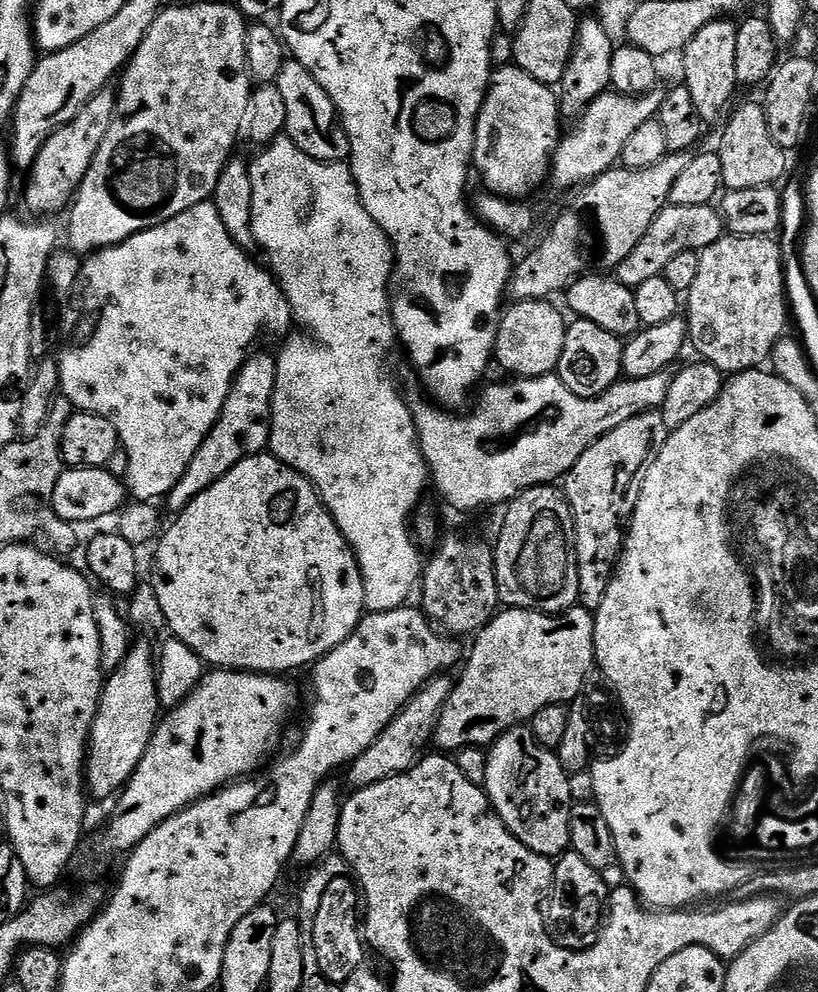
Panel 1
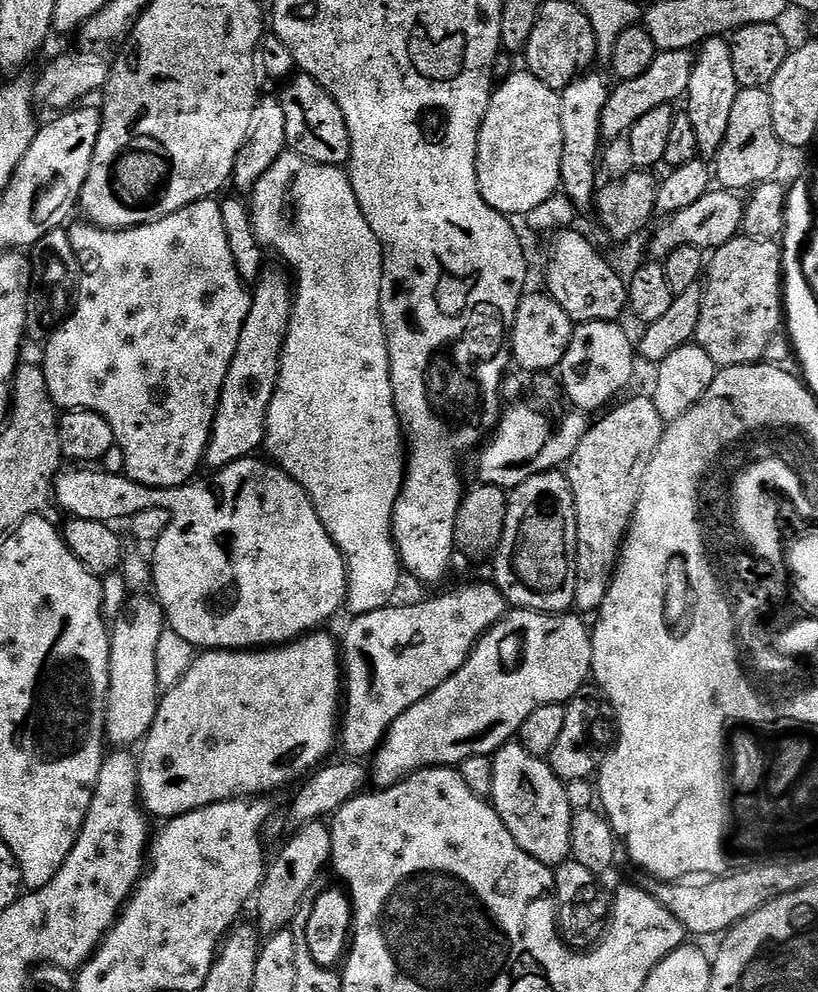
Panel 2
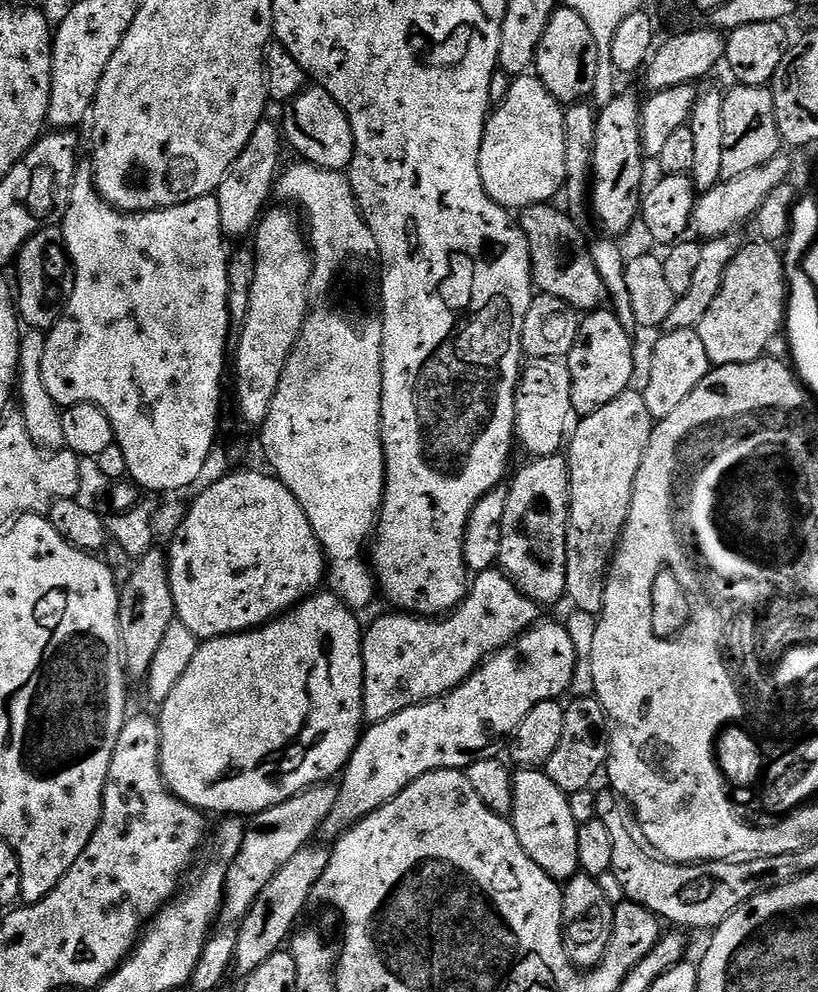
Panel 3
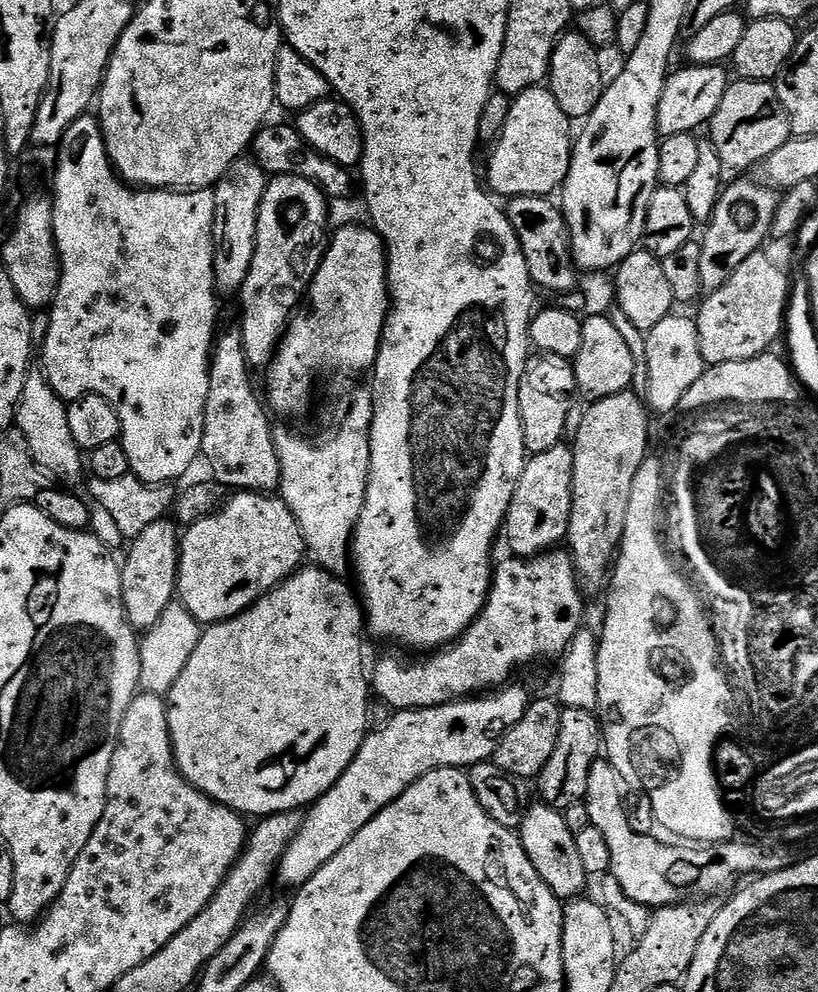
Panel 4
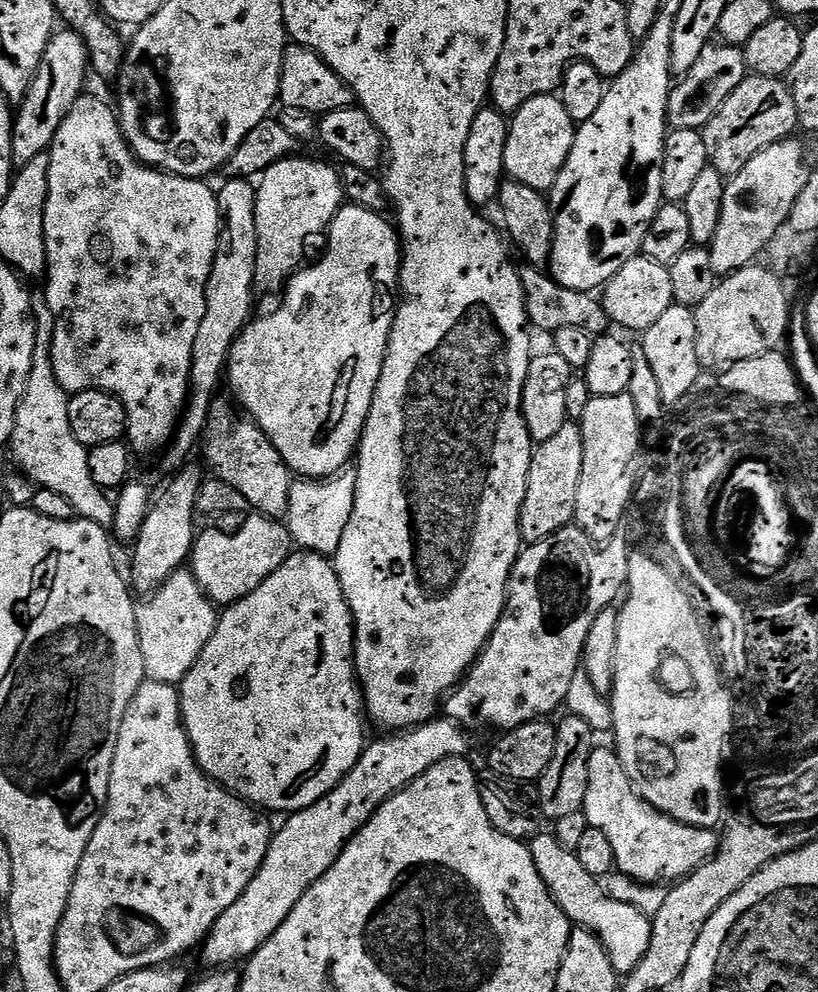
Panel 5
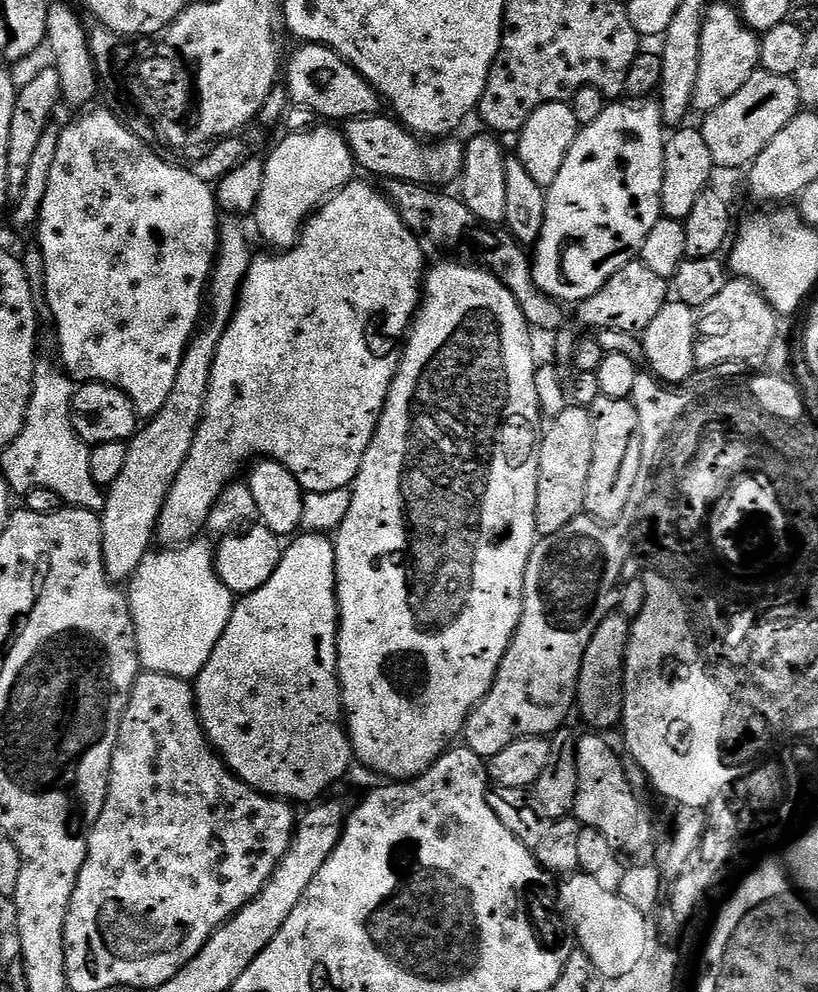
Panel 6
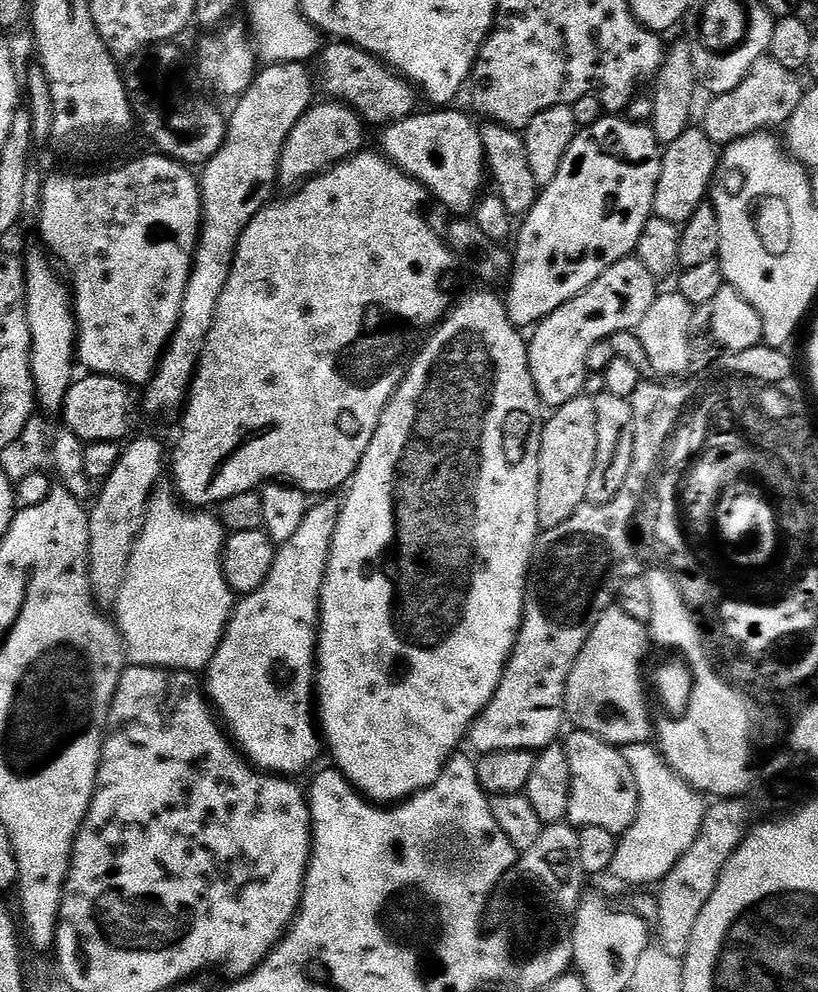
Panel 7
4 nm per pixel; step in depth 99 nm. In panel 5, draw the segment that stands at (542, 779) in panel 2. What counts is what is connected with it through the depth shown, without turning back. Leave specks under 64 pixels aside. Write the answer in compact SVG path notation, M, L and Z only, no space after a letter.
M554 834L533 836L530 847L534 866L538 866L542 882L546 882L554 902L562 906L573 925L590 930L600 939L602 946L606 946L607 953L610 954L610 962L616 973L627 974L635 970L650 946L651 919L634 906L608 896L605 885L588 873L582 862L578 862L575 851L561 844Z

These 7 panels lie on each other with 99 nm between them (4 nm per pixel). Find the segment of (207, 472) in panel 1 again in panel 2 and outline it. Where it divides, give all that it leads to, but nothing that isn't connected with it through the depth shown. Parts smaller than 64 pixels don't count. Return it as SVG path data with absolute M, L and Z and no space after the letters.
M261 272L260 279L255 281L251 289L250 314L246 314L246 322L238 338L238 350L234 350L234 358L228 367L208 448L204 452L203 463L207 467L209 464L209 469L219 470L227 464L247 460L255 453L252 451L256 447L259 449L263 445L266 418L280 373L280 355L292 317L294 292L289 277L281 272Z

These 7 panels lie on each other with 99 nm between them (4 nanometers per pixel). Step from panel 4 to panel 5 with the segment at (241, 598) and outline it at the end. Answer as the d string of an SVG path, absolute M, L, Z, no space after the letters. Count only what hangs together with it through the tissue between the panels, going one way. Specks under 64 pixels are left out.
M249 515L244 525L234 532L204 530L192 546L190 571L204 595L217 606L227 606L249 596L293 551L292 536L287 523L271 516Z

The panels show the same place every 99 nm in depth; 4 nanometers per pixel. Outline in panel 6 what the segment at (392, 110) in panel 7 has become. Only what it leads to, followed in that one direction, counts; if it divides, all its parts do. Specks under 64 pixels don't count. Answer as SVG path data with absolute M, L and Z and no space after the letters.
M307 42L301 43L299 47L300 49L289 60L287 57L286 67L282 72L282 84L286 89L287 99L291 103L293 100L294 103L301 104L302 107L309 108L312 112L317 112L320 118L328 122L343 122L359 116L374 116L381 111L381 98L372 89L370 82L366 82L366 78L362 74L358 74L358 70L354 70L354 66L347 64L333 48L327 48L324 44Z

